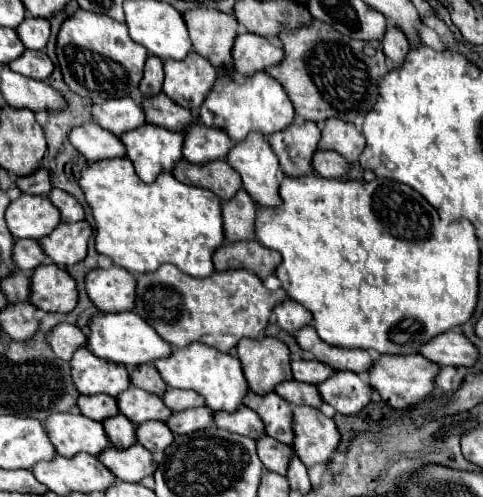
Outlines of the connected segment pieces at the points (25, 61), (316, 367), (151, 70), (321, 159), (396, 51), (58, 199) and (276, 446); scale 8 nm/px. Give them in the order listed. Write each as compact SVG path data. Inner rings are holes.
M25 50L23 56L19 56L19 60L13 60L13 64L9 68L27 78L33 78L33 80L47 80L53 72L53 62L41 50L39 52Z
M295 360L291 364L291 372L293 372L293 378L299 382L319 384L333 374L333 368L329 368L323 362L317 362L317 360Z
M149 56L145 62L139 90L143 96L155 96L161 92L161 86L163 86L163 60L159 60L157 56Z
M315 150L311 164L313 164L313 170L325 178L343 178L349 172L347 160L343 160L343 156L339 156L337 152Z
M387 26L387 32L381 40L381 46L383 46L385 56L389 58L389 62L393 66L399 66L401 60L405 58L405 54L407 54L407 50L409 50L407 36L397 26Z
M53 188L47 198L51 200L51 204L55 204L55 208L59 208L63 222L83 220L83 206L73 196L69 196L67 192L63 192L59 188Z
M261 436L261 438L257 438L257 452L259 452L259 460L263 462L263 466L267 470L285 476L287 466L289 466L289 458L293 452L291 446L271 440L269 436Z

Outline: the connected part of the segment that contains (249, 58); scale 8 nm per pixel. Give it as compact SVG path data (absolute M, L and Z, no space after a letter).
M239 32L231 50L235 70L243 76L251 76L267 66L279 64L283 58L279 44L263 36L255 36L253 32Z

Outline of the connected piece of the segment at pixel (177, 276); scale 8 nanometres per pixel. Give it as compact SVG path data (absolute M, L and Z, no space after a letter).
M163 264L159 272L143 272L143 276L137 276L137 298L133 312L139 314L155 332L169 342L173 348L185 348L191 342L201 342L207 346L217 348L219 352L233 352L237 342L241 338L257 338L259 332L267 326L271 310L287 298L285 290L267 290L261 280L247 270L235 270L235 272L215 272L207 276L207 280L199 280L193 276L187 276L185 272L179 272L173 264Z

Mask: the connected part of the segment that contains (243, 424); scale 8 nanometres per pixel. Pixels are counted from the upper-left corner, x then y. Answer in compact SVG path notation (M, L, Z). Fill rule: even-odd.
M247 406L237 408L235 412L215 412L215 426L253 440L263 434L261 418Z

